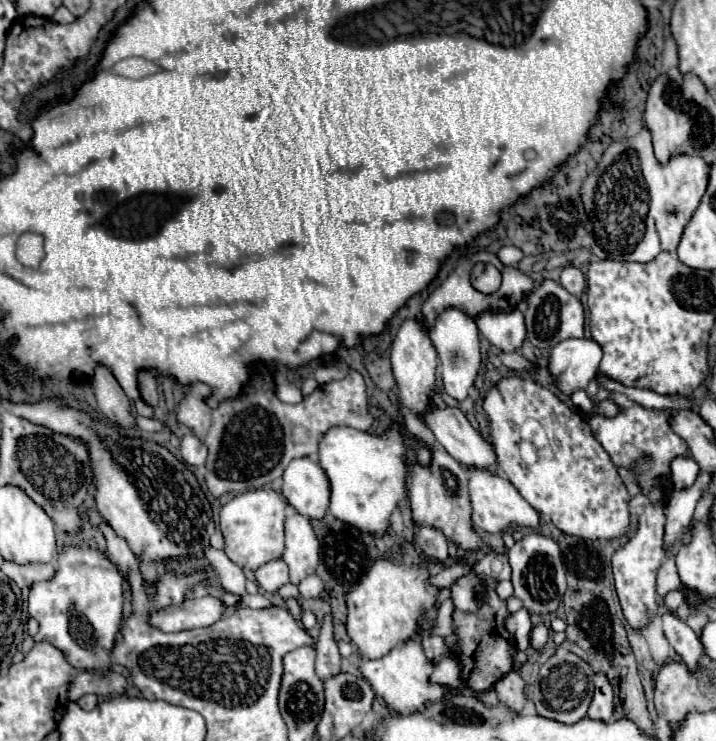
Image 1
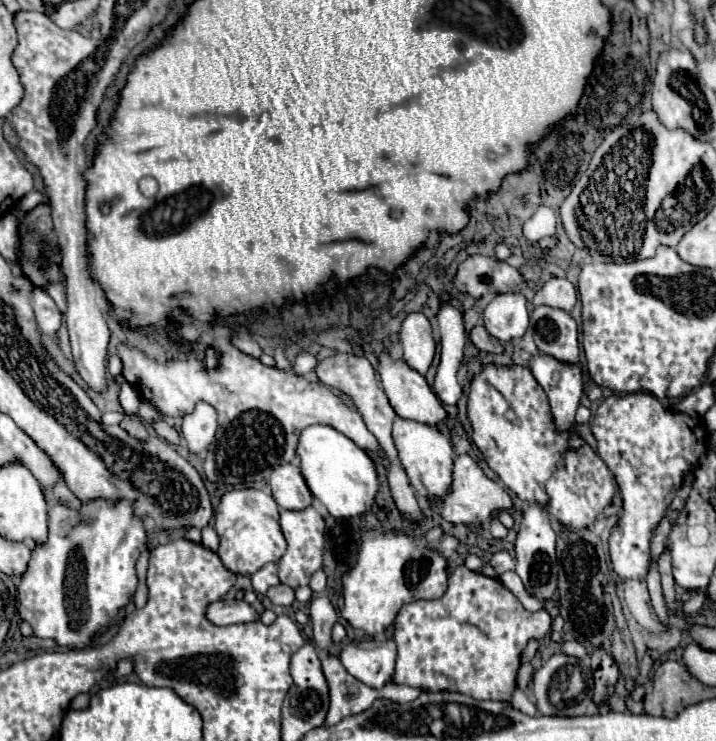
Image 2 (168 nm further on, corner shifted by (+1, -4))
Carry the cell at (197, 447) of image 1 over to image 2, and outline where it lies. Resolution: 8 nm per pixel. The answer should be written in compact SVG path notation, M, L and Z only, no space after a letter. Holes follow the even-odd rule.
M198 404L190 416L184 416L182 436L192 454L202 454L212 442L216 432L216 412L210 404Z

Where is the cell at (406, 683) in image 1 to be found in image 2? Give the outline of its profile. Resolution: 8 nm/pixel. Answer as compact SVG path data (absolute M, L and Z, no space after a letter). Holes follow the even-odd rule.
M376 638L346 644L340 652L340 662L344 664L344 668L356 680L376 690L382 690L392 680L394 660L396 660L396 644L392 638Z

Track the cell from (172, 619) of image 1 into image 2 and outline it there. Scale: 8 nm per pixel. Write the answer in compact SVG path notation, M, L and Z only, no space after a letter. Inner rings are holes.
M216 600L208 604L206 618L216 626L228 626L228 624L244 624L250 620L256 620L256 610L242 602L242 600Z

